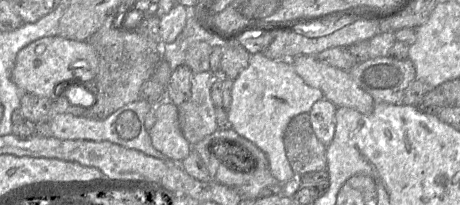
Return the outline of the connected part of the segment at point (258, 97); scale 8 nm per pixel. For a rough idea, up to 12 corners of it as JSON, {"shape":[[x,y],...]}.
{"shape":[[251,54],[234,79],[232,129],[296,178],[286,127],[323,92],[291,60]]}

